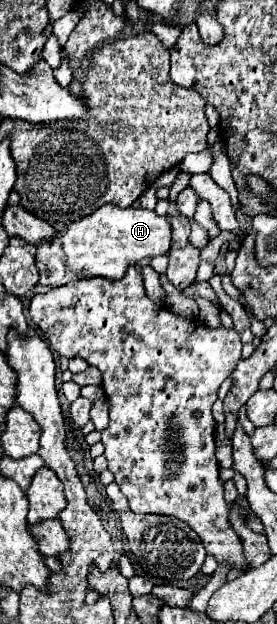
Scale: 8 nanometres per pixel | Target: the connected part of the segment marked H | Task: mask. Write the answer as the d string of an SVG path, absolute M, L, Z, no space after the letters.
M105 204L91 216L71 222L67 230L61 230L55 238L43 242L35 254L39 268L39 284L61 286L77 278L103 276L117 280L129 264L137 264L143 258L167 256L171 252L171 224L169 216L159 216L145 208L117 208Z

